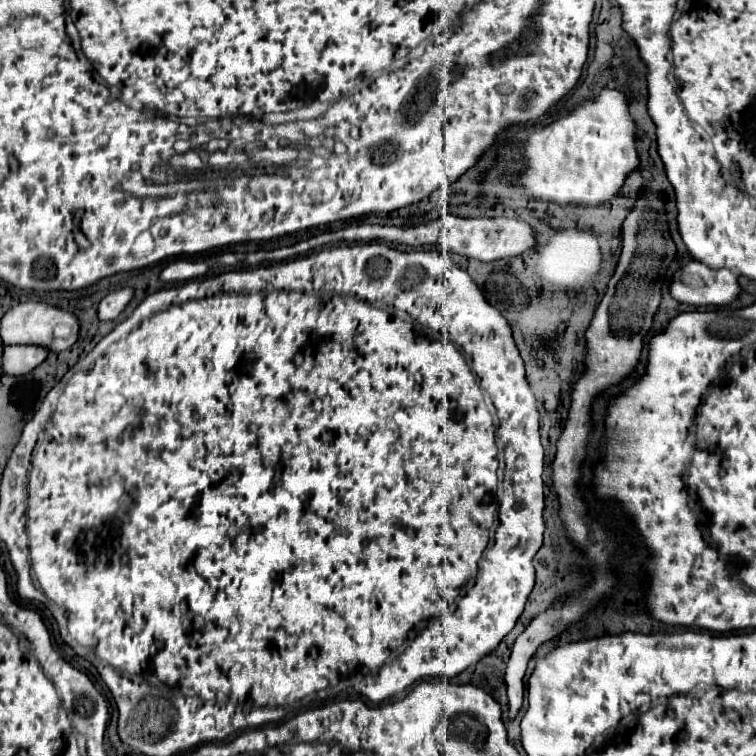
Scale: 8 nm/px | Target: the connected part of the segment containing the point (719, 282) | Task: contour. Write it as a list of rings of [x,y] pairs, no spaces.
[[[690,262],[674,274],[670,294],[692,306],[728,306],[738,300],[740,284],[728,268],[712,270],[702,262]]]

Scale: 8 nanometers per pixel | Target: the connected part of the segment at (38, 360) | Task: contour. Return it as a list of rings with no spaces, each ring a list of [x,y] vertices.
[[[4,346],[4,372],[6,374],[28,374],[40,366],[50,352],[42,346]]]

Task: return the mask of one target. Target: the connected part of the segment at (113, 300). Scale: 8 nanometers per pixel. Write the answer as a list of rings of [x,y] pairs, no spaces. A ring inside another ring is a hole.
[[[130,286],[110,292],[98,306],[98,318],[116,320],[124,312],[124,308],[130,304],[132,298],[134,298],[134,288],[130,288]]]

